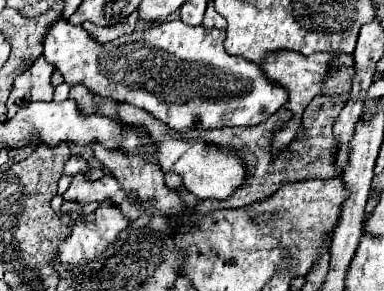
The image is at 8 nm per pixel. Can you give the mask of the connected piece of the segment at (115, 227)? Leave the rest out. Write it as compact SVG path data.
M101 202L93 214L81 220L73 220L67 214L61 216L61 222L71 228L71 234L59 246L59 262L79 264L83 260L93 260L111 246L123 228L127 228L129 218L123 218L123 212L109 204L111 202Z

